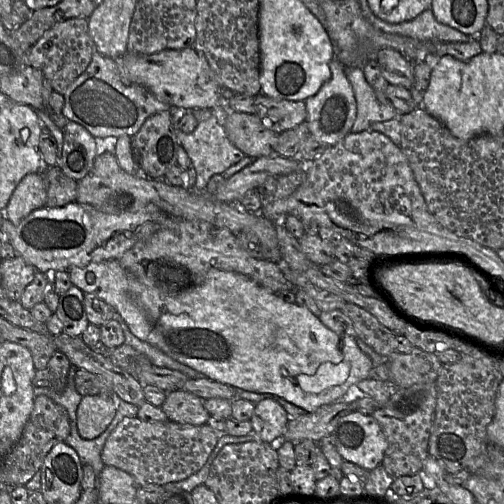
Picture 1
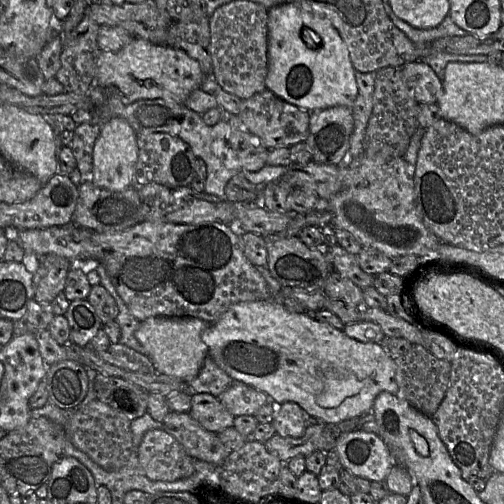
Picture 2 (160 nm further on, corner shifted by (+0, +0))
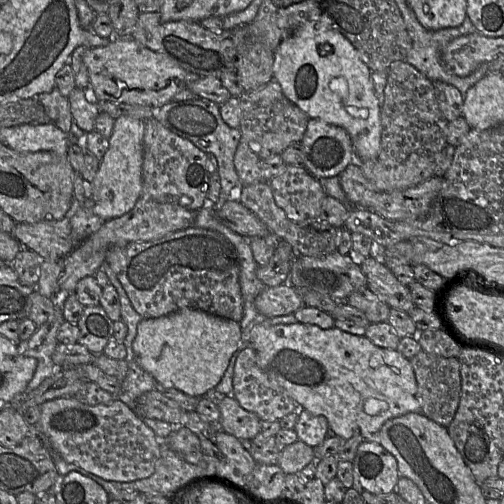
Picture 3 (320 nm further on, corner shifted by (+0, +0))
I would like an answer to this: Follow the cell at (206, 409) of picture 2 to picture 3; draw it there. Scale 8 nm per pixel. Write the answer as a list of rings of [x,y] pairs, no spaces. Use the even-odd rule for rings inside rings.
[[[225,396],[218,402],[220,425],[242,442],[250,442],[261,431],[261,420],[252,412],[242,408],[232,396]]]

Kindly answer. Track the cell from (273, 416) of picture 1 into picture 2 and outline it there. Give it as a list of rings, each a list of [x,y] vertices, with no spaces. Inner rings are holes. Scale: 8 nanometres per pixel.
[[[285,402],[278,404],[276,416],[272,425],[276,434],[282,437],[301,437],[307,426],[316,421],[299,404],[295,402]]]

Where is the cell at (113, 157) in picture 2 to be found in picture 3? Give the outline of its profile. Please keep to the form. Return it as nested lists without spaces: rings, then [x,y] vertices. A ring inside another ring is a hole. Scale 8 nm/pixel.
[[[121,116],[115,119],[113,132],[108,138],[109,148],[100,162],[99,170],[90,183],[93,210],[102,220],[109,221],[132,210],[143,193],[143,155],[145,120]]]

